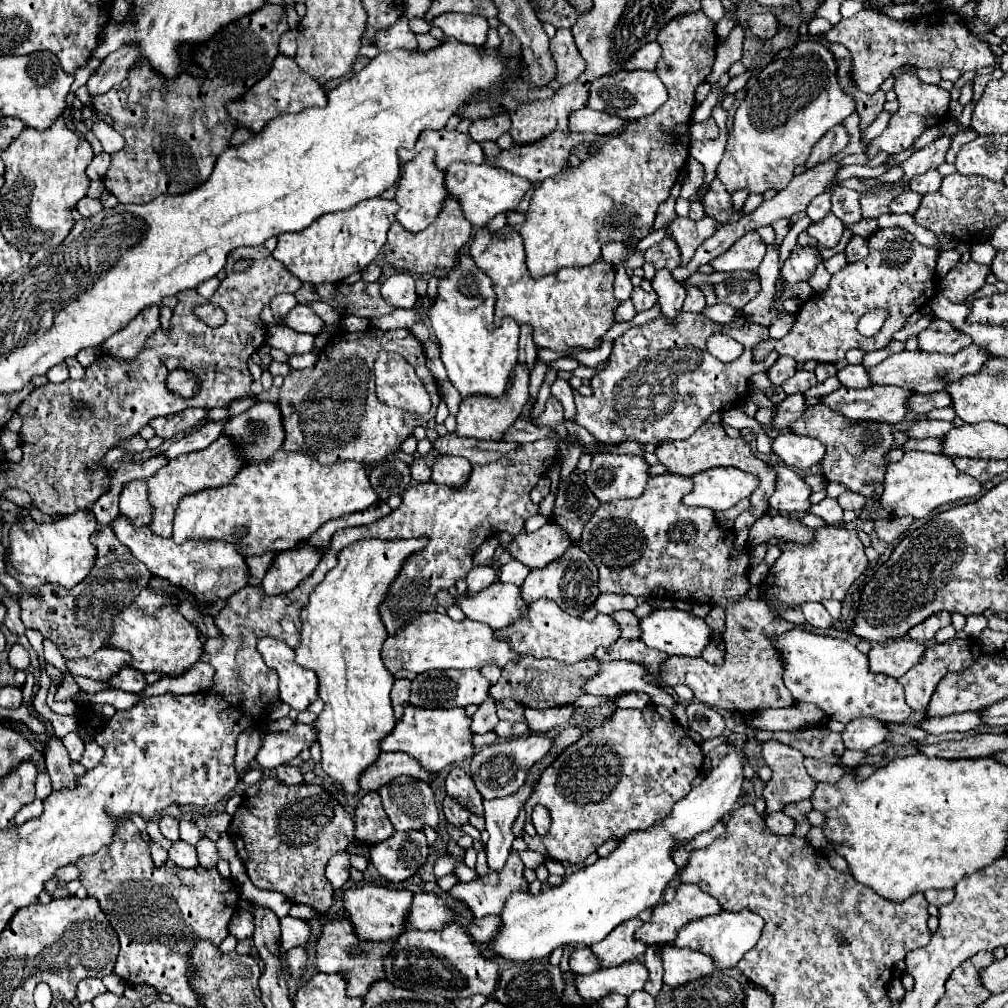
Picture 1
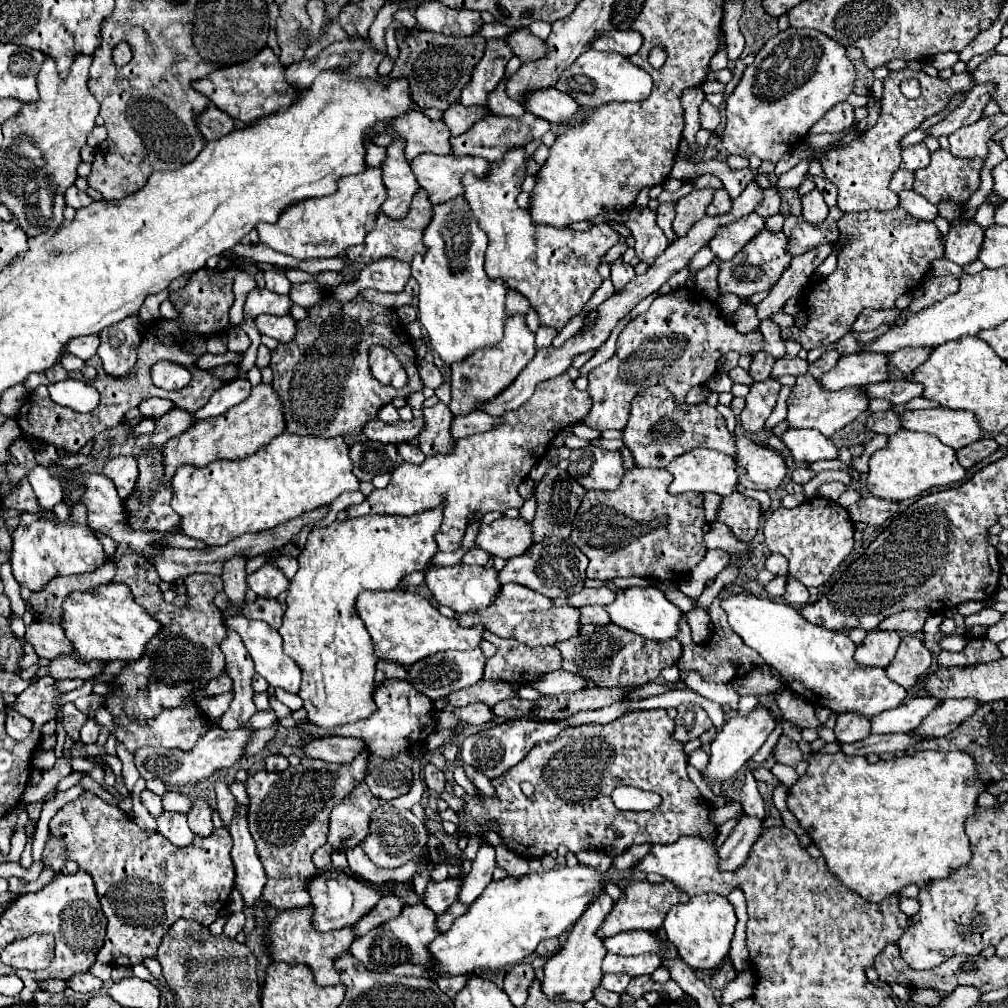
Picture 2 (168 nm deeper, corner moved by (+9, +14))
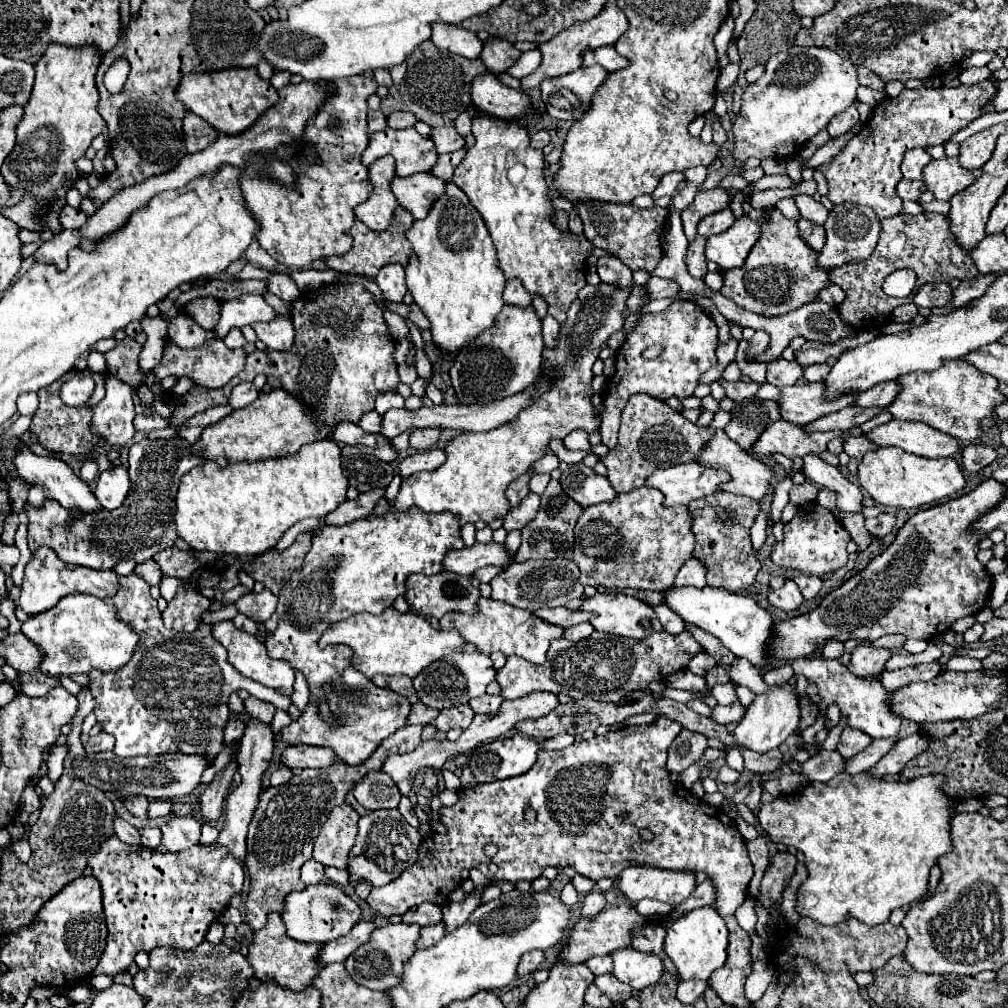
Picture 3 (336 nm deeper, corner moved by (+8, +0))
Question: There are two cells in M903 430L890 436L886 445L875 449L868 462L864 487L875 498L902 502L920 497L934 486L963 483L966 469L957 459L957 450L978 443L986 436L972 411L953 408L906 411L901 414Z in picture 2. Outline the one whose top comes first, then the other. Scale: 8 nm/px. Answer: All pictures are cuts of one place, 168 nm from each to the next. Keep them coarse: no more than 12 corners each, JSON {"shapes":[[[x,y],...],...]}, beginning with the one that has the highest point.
{"shapes":[[[906,411],[903,429],[955,451],[986,436],[972,411]],[[900,430],[875,449],[864,487],[902,502],[963,483],[936,436]]]}

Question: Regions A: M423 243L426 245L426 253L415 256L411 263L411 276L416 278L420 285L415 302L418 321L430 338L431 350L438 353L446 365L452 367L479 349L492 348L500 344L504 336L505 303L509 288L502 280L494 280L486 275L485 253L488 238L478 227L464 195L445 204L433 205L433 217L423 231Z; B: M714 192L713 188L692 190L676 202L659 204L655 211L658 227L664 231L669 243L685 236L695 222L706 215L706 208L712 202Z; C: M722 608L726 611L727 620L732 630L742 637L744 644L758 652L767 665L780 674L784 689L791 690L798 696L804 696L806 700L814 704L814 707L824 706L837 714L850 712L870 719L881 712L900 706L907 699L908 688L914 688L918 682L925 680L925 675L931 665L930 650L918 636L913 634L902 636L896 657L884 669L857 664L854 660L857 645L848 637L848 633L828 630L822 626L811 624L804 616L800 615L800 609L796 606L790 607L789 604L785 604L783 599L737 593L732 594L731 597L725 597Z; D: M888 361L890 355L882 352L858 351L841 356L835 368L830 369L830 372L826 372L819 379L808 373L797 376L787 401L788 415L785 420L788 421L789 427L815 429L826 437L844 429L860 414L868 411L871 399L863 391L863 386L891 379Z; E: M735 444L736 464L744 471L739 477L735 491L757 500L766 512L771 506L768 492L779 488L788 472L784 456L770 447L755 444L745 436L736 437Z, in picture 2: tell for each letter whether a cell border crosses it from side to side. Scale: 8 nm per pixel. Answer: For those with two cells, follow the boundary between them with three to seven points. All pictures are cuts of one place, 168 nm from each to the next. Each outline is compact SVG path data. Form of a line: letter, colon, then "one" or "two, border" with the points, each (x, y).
A: one
B: two, border (675, 202), (673, 205), (672, 229), (677, 237)
C: two, border (885, 669), (885, 673), (906, 690)
D: two, border (819, 379), (818, 381), (827, 390), (837, 390), (849, 386), (862, 387)
E: two, border (739, 484), (741, 483), (747, 488), (764, 490), (767, 493)

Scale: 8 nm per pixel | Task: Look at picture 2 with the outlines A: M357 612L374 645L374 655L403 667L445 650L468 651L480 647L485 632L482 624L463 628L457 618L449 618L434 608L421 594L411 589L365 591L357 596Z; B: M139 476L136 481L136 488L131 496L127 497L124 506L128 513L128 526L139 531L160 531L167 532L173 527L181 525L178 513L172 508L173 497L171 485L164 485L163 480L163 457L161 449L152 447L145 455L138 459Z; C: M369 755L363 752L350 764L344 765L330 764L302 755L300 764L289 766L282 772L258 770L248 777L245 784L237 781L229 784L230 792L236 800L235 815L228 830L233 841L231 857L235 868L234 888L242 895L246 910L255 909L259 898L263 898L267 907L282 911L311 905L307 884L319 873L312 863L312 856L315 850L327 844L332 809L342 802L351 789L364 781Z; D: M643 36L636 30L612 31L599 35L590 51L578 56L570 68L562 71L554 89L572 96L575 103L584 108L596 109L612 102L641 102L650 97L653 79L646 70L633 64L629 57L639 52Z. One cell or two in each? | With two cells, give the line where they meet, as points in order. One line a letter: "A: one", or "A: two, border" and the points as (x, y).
A: one
B: one
C: two, border (245, 784), (247, 826), (255, 844), (257, 858), (263, 867), (266, 878), (263, 898)
D: two, border (592, 48), (615, 51), (628, 57)

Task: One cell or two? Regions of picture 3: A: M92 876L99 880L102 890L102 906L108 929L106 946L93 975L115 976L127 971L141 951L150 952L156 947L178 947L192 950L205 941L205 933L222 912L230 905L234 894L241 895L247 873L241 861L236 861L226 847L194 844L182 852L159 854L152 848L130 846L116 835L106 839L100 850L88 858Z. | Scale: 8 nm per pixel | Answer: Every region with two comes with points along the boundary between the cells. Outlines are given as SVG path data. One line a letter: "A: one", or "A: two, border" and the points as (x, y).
A: one

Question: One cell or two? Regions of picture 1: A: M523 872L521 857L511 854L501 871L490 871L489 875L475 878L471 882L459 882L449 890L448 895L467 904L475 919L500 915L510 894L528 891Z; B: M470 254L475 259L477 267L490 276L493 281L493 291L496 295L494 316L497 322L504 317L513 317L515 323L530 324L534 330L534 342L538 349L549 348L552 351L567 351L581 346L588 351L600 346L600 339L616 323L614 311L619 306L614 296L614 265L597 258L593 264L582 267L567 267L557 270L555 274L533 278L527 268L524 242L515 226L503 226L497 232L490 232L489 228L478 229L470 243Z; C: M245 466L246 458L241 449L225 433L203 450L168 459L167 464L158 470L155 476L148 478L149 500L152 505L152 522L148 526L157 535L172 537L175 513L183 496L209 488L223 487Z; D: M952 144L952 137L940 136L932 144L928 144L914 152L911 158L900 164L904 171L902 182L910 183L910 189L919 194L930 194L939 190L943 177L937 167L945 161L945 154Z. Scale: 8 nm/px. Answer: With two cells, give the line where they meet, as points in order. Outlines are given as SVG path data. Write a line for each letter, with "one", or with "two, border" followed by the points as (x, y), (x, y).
A: one
B: one
C: one
D: two, border (935, 169), (930, 168), (923, 173), (916, 174), (910, 182)

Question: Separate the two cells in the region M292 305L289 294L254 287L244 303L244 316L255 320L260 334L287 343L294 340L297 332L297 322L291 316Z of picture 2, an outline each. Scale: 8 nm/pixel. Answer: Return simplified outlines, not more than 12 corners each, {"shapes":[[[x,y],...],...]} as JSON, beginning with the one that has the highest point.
{"shapes":[[[267,288],[248,294],[244,316],[291,315],[289,294]],[[259,314],[260,334],[290,342],[297,322],[291,315]]]}

